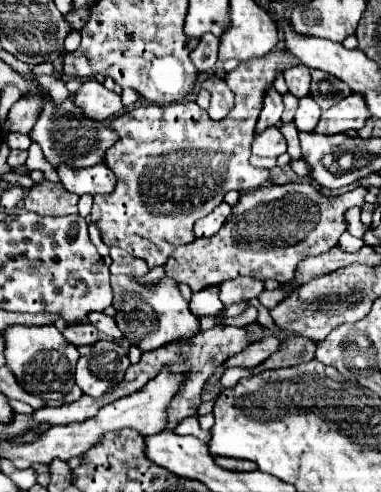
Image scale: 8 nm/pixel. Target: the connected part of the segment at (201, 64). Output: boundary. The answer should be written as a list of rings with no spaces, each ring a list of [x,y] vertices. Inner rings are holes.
[[[212,33],[204,35],[200,39],[200,45],[192,51],[192,63],[196,65],[196,69],[200,73],[210,73],[216,63],[218,63],[218,47],[220,47],[220,39]]]

